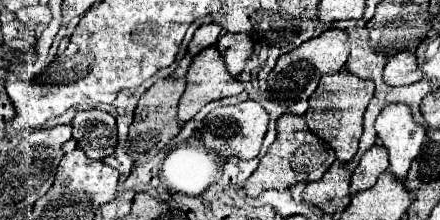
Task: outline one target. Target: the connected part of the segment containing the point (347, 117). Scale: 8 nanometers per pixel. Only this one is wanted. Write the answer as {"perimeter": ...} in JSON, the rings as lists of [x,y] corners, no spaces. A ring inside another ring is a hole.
{"perimeter":[[[339,71],[333,75],[321,77],[317,91],[311,95],[309,111],[305,113],[307,125],[317,137],[327,141],[335,149],[339,161],[349,161],[357,153],[359,139],[363,133],[363,113],[365,113],[373,93],[375,93],[373,81],[359,79],[347,71]]]}

